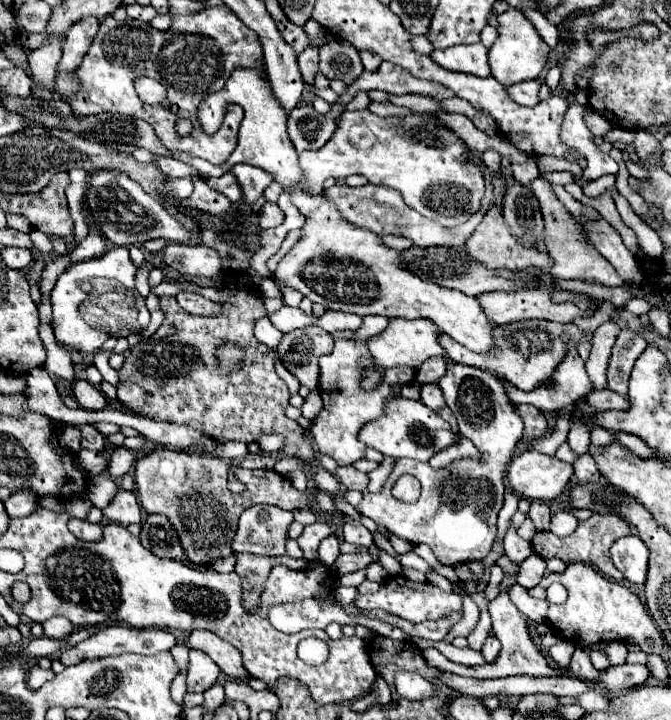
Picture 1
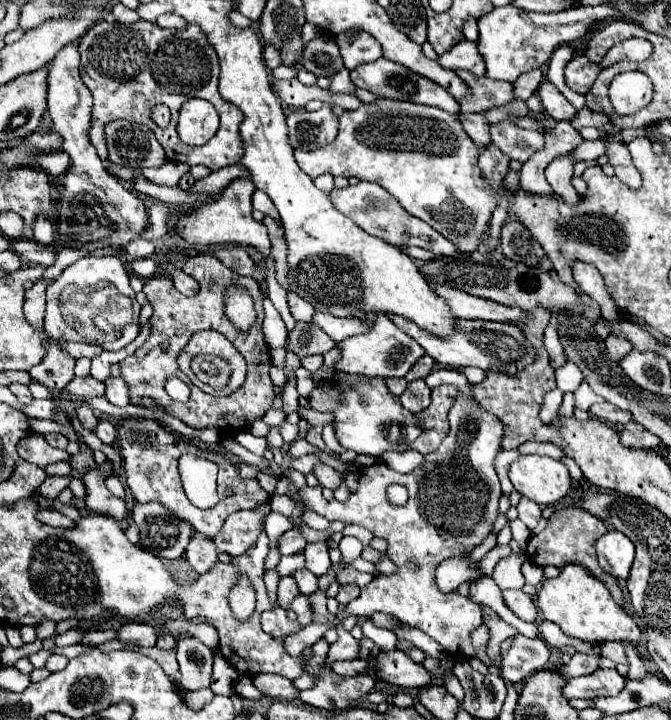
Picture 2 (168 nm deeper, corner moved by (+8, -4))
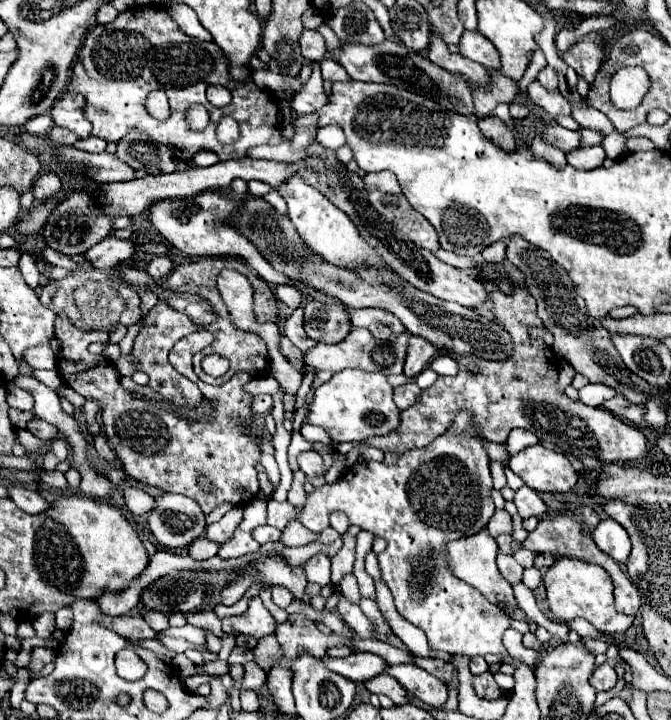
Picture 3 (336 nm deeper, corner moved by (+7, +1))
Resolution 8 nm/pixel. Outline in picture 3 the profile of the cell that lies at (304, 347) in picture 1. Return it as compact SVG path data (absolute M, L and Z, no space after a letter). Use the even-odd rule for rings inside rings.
M310 300L304 306L304 328L314 342L338 344L352 330L350 312L340 304L324 304L318 300Z

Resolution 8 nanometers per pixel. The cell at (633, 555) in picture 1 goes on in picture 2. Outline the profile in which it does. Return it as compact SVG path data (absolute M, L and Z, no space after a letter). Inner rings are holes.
M611 529L597 541L597 557L603 571L609 571L609 575L615 575L617 579L627 579L633 565L635 549L629 537Z

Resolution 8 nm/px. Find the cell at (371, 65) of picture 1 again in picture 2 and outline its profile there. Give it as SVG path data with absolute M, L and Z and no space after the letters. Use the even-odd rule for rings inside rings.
M345 33L337 35L335 41L339 43L341 57L349 71L381 57L381 45L367 33Z

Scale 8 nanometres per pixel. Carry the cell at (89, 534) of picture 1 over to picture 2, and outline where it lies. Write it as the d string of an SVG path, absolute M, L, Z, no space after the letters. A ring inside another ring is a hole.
M39 509L39 513L37 513L37 519L39 521L43 521L45 525L51 525L51 527L61 527L61 529L71 529L71 527L75 527L75 523L69 519L69 517L65 517L63 513L59 513L59 511L55 511L55 509Z

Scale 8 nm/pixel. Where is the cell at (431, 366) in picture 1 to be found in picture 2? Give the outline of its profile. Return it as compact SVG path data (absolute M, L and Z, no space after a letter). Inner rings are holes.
M423 355L423 357L411 367L411 371L405 375L405 379L407 379L407 381L415 381L415 379L421 379L421 377L427 377L427 375L433 371L433 367L435 367L435 361L433 361L429 355Z

